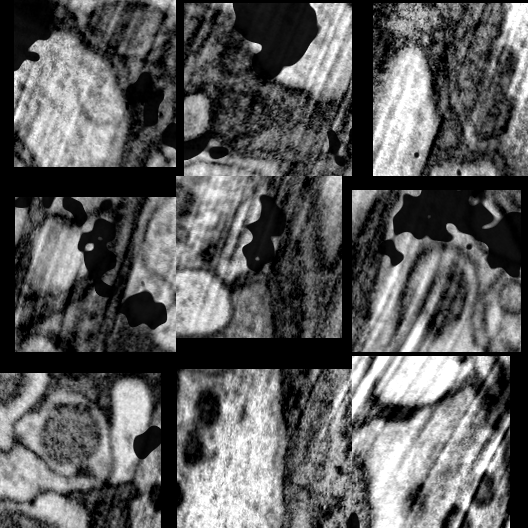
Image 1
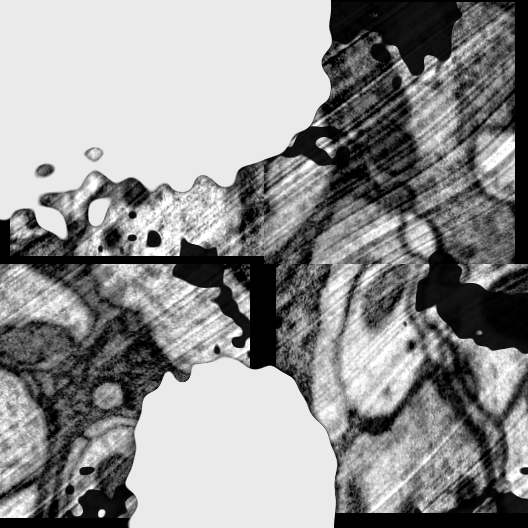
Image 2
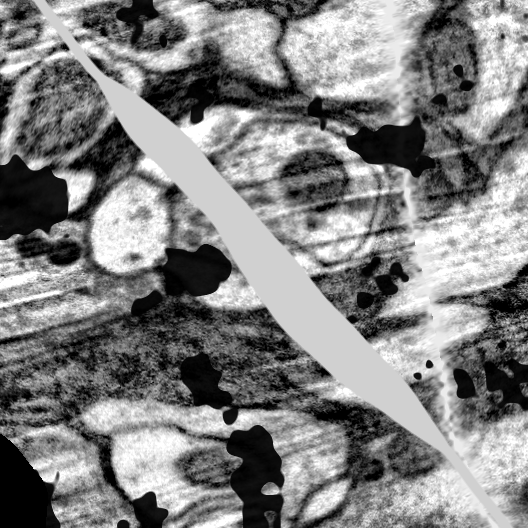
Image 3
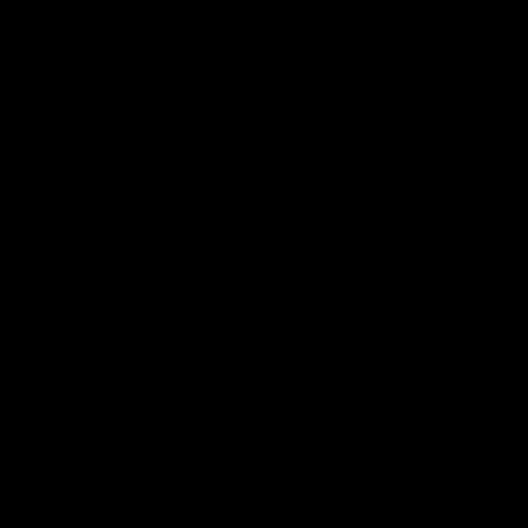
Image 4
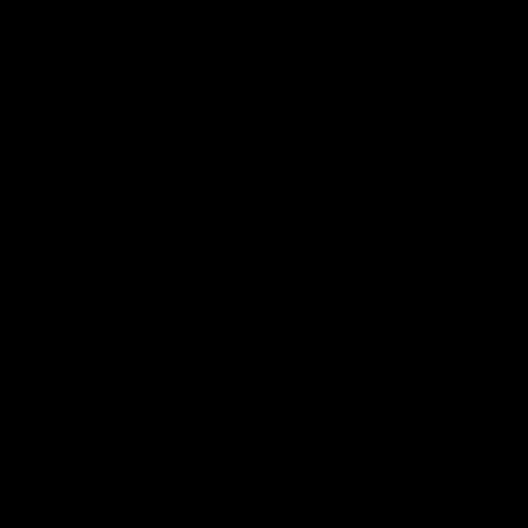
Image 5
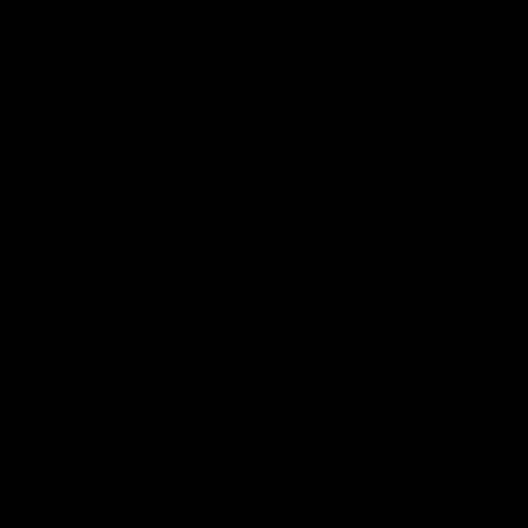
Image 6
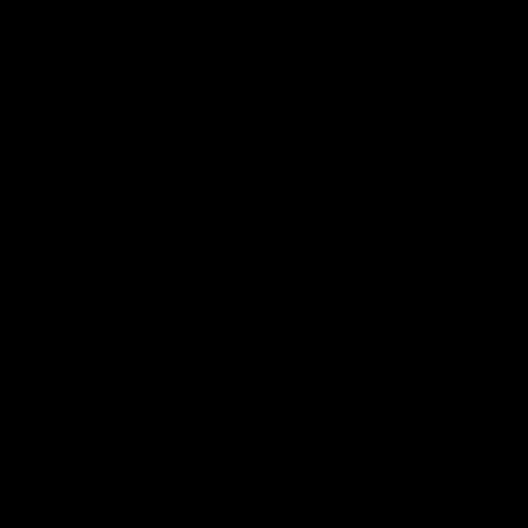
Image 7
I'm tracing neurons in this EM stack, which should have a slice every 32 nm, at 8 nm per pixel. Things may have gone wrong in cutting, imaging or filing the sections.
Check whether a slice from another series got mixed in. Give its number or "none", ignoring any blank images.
none

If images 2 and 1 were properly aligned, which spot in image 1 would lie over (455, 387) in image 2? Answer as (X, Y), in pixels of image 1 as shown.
(496, 399)

